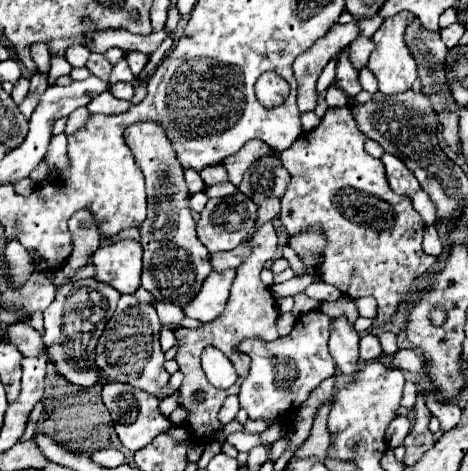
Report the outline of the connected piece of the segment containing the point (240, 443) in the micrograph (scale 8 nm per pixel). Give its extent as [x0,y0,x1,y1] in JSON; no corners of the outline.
[226,431,260,451]

